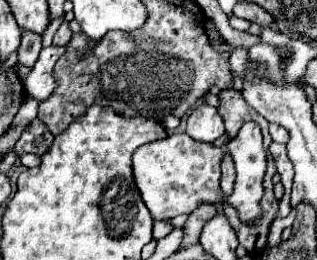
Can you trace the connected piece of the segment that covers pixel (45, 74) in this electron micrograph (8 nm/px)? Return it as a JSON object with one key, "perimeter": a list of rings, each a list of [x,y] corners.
{"perimeter":[[[45,47],[39,55],[39,61],[35,63],[33,71],[27,75],[25,83],[25,91],[29,97],[43,101],[47,95],[51,95],[51,91],[55,88],[53,82],[53,65],[59,59],[59,55],[65,49],[57,49],[57,47]]]}

